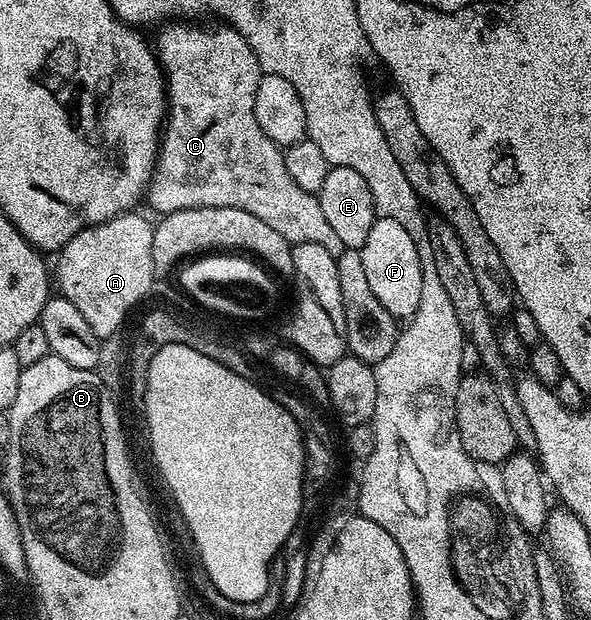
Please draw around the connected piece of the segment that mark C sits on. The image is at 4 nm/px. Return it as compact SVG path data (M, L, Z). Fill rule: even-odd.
M171 20L166 24L160 25L163 26L159 30L159 35L156 38L153 38L153 49L159 59L159 65L163 67L165 71L165 85L167 88L167 109L165 111L165 121L163 124L163 129L161 131L161 137L159 140L159 154L155 157L155 167L153 168L153 172L151 173L151 179L149 180L149 184L147 185L147 193L145 195L145 202L148 202L149 205L152 206L153 209L156 210L156 215L162 216L164 214L172 214L173 212L177 212L178 210L184 210L185 208L241 208L241 212L250 212L251 215L257 216L257 220L261 220L264 224L269 224L269 228L273 228L278 232L279 235L285 236L285 240L292 244L297 242L304 242L305 244L321 244L321 248L326 248L331 254L336 256L344 253L345 247L343 246L340 237L336 235L336 230L332 229L332 225L325 220L325 215L321 212L321 204L319 203L318 197L314 194L310 194L309 192L305 192L305 188L300 188L296 183L294 183L293 179L289 177L289 171L285 168L285 160L283 159L283 150L281 147L275 143L273 140L269 138L261 130L258 126L256 113L254 112L254 98L257 96L257 88L258 82L261 77L261 71L259 69L259 61L257 60L257 56L253 52L253 48L249 48L249 44L243 37L241 37L237 31L234 30L233 27L226 24L214 24L215 26L186 26L186 21L183 20Z

